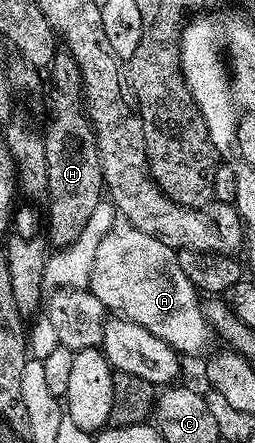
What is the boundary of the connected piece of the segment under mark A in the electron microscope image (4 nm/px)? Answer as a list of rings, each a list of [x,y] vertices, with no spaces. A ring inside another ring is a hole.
[[[116,224],[108,232],[105,240],[97,247],[97,256],[93,259],[93,272],[89,288],[97,300],[112,315],[120,318],[127,318],[133,324],[139,324],[153,336],[165,340],[180,355],[199,354],[213,339],[213,331],[206,314],[203,313],[203,302],[201,301],[200,291],[195,289],[195,285],[181,272],[181,264],[177,251],[169,244],[161,244],[149,232],[141,232],[130,224]]]

